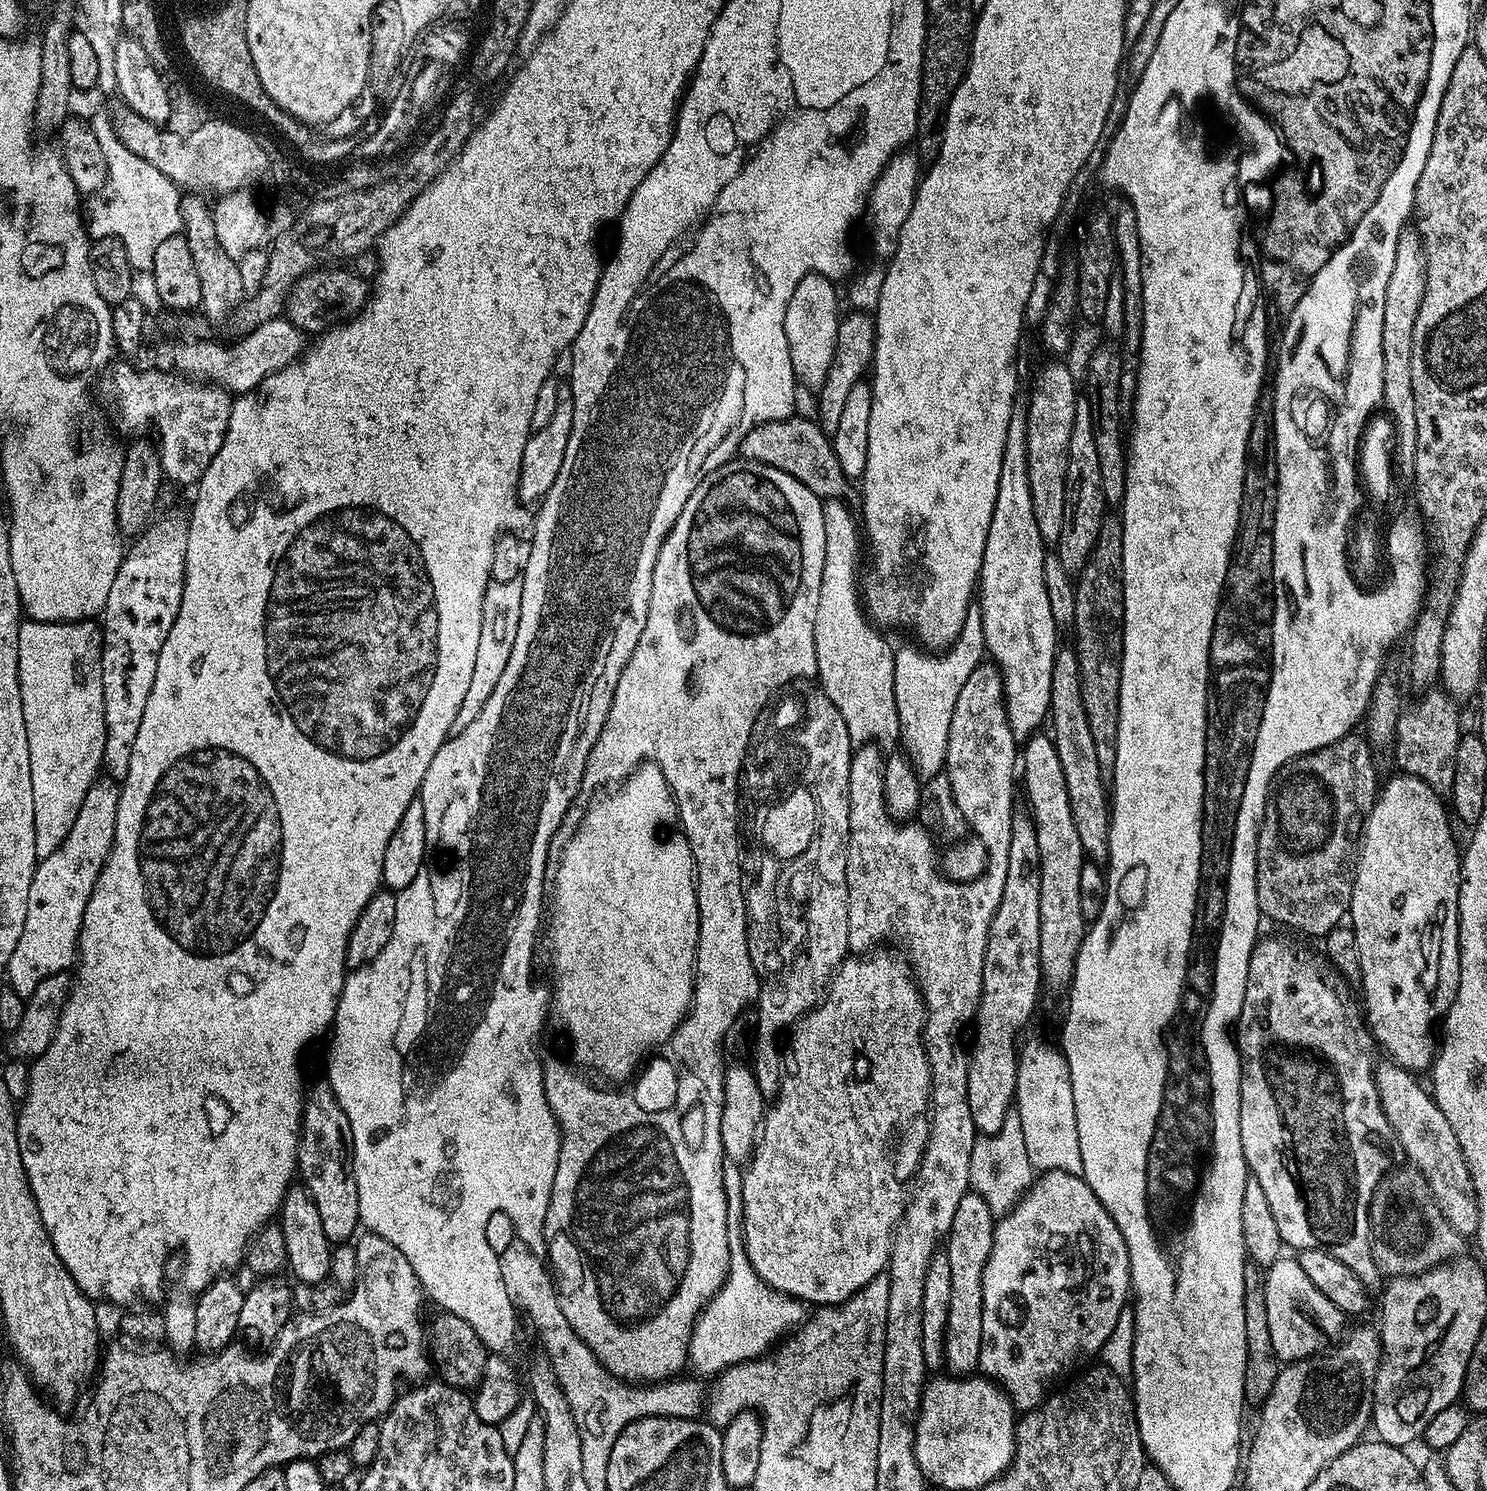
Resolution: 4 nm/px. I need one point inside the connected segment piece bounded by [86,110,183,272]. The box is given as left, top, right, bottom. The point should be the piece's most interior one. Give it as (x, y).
(138, 204)

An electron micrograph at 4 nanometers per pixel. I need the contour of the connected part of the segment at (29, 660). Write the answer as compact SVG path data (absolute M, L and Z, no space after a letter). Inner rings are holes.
M31 618L25 619L20 625L20 633L18 634L18 682L22 688L22 714L26 714L26 739L30 742L30 775L34 781L34 850L36 851L37 861L50 858L50 854L54 854L54 850L58 850L58 846L62 846L62 842L66 842L66 834L70 834L70 826L74 826L74 818L78 818L78 810L82 806L82 798L86 798L86 794L90 790L90 786L95 784L102 772L104 763L104 751L106 750L106 718L104 717L104 695L102 694L102 650L104 649L104 634L101 625L95 619L90 620L73 620L62 624L47 624L41 620Z

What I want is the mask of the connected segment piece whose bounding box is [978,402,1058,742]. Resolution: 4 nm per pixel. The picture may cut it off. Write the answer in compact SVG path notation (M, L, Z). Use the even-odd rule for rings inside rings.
M1017 402L1010 414L1006 446L1002 446L998 498L994 502L994 518L990 518L990 534L986 534L986 550L982 554L982 570L978 581L978 607L982 618L984 647L1002 674L1004 705L1010 730L1017 742L1028 740L1039 733L1040 723L1049 719L1050 674L1054 674L1054 658L1058 647L1058 626L1050 610L1050 597L1046 595L1046 578L1042 578L1046 545L1042 534L1038 534L1034 498L1030 498L1027 429L1028 409L1023 403Z

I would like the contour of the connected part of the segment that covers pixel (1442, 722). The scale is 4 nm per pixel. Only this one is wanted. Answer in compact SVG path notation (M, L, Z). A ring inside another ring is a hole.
M1432 688L1414 704L1401 711L1393 735L1394 756L1401 773L1422 778L1441 796L1451 793L1454 784L1454 758L1462 735L1457 701L1447 692Z

